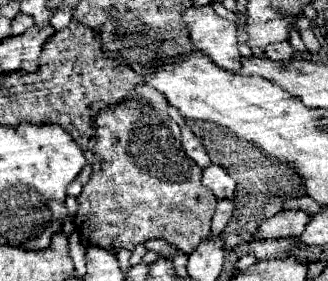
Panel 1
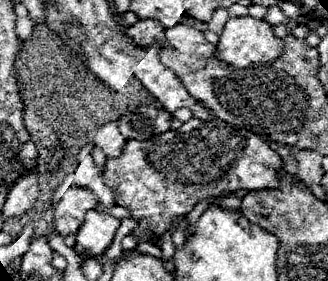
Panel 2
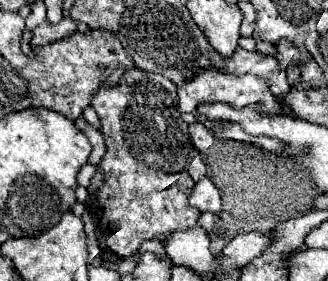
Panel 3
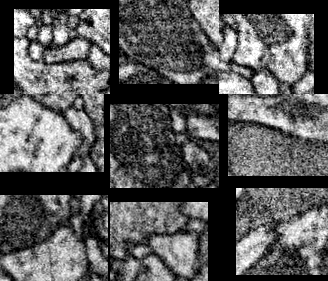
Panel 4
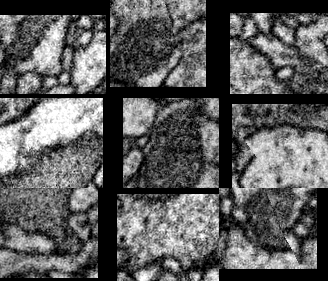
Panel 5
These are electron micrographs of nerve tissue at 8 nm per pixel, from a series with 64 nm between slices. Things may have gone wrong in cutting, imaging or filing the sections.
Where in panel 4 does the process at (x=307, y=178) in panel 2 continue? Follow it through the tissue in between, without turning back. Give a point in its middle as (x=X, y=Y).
(x=78, y=48)

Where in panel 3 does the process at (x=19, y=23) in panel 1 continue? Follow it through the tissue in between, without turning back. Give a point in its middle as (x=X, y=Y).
(x=38, y=12)

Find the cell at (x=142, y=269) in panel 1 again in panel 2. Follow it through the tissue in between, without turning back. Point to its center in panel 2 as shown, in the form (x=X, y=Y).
(x=69, y=215)

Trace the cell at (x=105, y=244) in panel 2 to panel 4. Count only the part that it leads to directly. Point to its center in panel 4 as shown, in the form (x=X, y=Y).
(x=128, y=271)

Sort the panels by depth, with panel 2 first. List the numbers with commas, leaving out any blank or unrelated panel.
2, 4, 3, 5, 1

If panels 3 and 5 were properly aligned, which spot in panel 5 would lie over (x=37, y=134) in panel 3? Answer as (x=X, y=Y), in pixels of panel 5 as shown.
(x=283, y=149)

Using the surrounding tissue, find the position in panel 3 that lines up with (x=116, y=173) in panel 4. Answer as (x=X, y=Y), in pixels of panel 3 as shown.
(x=123, y=155)

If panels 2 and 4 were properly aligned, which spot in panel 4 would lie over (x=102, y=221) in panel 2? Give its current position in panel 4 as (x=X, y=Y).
(x=130, y=259)

